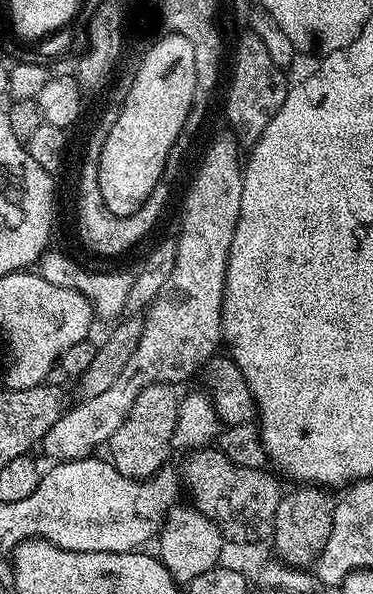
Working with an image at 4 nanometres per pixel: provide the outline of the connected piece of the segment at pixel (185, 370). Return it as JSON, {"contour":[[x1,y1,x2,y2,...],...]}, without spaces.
{"contour":[[229,135,222,136,210,144,210,149,202,156,202,165,186,192,186,205,182,208,182,229,176,235,176,264,172,266,172,278,163,286,162,293,154,299,142,322,142,333,140,343,132,358,128,358,128,366,124,366,120,378,104,390,104,394,96,394,96,398,79,399,79,404,67,407,60,419,48,430,48,434,40,442,50,460,54,462,66,460,78,460,91,455,95,450,105,445,120,430,122,420,130,413,132,402,140,394,142,388,150,384,173,384,178,380,186,380,214,351,218,344,223,343,222,338,222,303,226,293,226,267,230,257,232,238,236,234,236,222,240,216,240,198,242,197,242,177,244,175,244,164,238,160,238,148,240,144,237,139]]}

